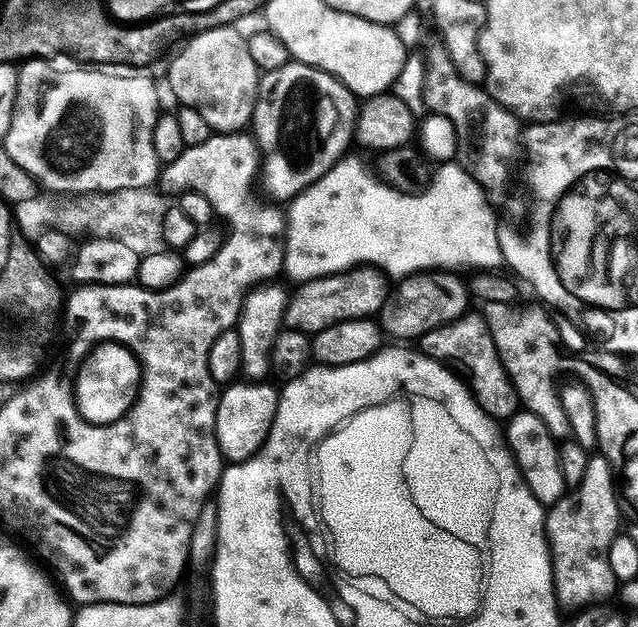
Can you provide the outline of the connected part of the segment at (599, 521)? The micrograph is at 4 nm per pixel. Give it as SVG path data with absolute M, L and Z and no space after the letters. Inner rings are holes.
M594 454L588 462L588 470L584 470L584 482L549 505L546 540L550 543L550 559L554 562L554 596L559 609L585 610L609 601L606 599L613 592L615 595L616 581L608 562L608 550L620 532L618 504L620 496L610 463L605 456Z

